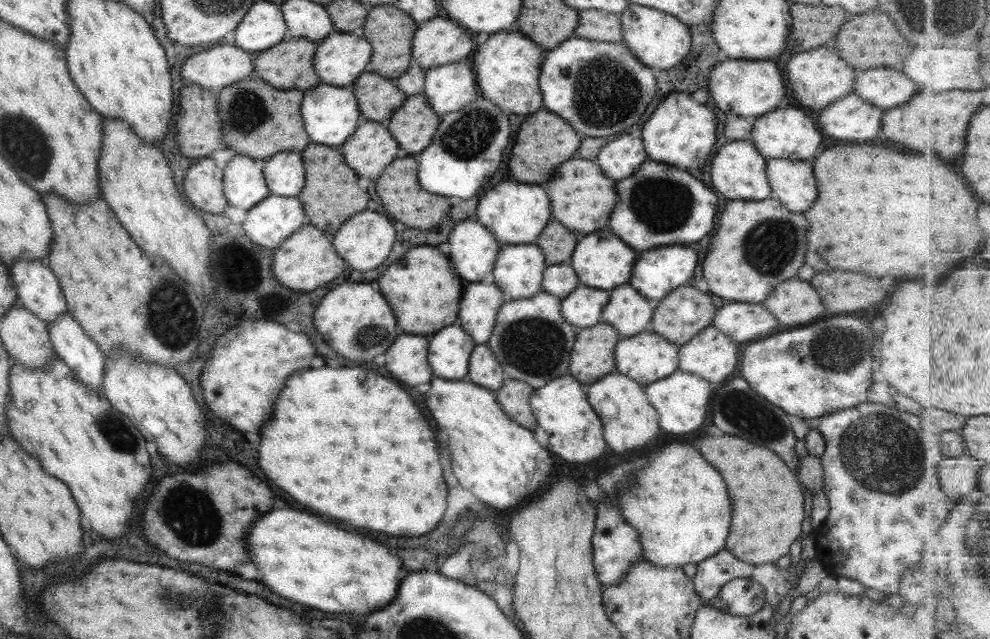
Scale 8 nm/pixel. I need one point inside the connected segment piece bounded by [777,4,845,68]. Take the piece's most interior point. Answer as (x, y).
(810, 27)

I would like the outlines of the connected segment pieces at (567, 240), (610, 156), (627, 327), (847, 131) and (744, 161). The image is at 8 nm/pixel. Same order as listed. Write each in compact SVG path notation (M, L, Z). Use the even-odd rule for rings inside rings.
M547 220L547 226L535 240L535 244L543 250L543 264L545 267L559 264L565 258L571 256L573 246L575 246L575 236L567 232L561 224L555 220Z
M619 136L617 140L611 140L599 149L595 162L607 178L623 180L632 175L641 163L648 160L645 154L642 140L631 136Z
M629 284L609 291L609 299L600 314L600 322L610 324L619 336L630 337L649 327L656 302L647 302Z
M855 94L828 104L816 112L814 118L825 138L871 140L881 128L881 110Z
M734 140L724 143L711 158L709 180L711 188L729 200L760 201L771 197L765 172L765 161L750 140Z

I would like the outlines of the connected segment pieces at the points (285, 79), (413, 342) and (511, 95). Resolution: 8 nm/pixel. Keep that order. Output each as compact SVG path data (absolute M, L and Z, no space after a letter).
M288 38L279 41L275 46L262 50L252 61L252 75L259 77L269 86L279 90L307 90L319 83L319 77L315 74L312 65L317 42L311 42L304 38Z
M409 334L397 335L384 352L384 367L391 378L417 386L431 380L431 369L427 362L428 337Z
M519 32L489 34L485 42L475 46L472 56L473 66L470 69L474 73L480 96L507 114L528 115L541 108L538 76L543 52L529 38L521 36Z

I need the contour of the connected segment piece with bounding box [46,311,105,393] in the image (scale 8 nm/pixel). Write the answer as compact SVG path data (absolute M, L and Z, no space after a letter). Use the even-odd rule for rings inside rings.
M67 311L47 323L46 331L56 356L65 362L74 377L87 385L90 391L101 393L105 358L96 342L85 334Z

